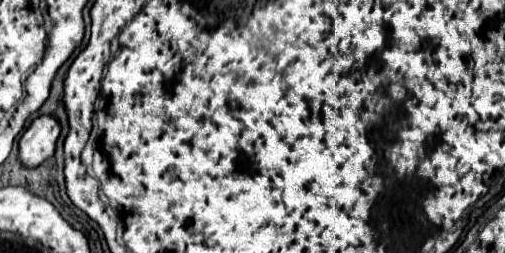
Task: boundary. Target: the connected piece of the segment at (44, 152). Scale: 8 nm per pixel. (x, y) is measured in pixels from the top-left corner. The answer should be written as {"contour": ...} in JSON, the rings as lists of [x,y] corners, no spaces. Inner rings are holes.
{"contour":[[[51,115],[33,119],[23,137],[19,139],[19,161],[27,169],[39,167],[55,153],[55,143],[61,133],[59,123]]]}

